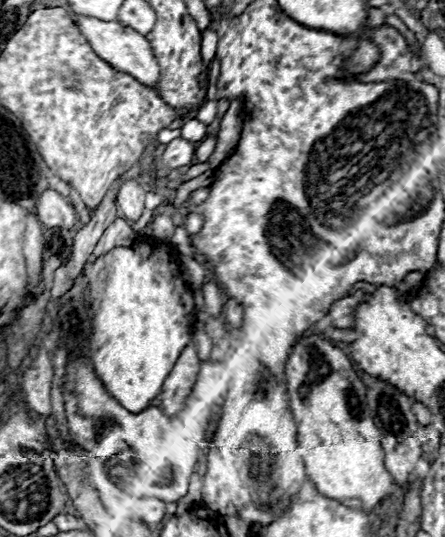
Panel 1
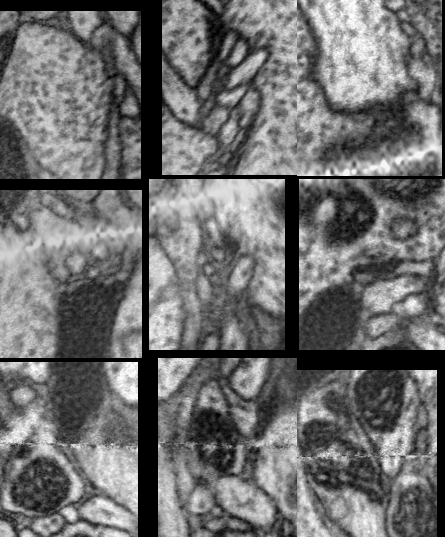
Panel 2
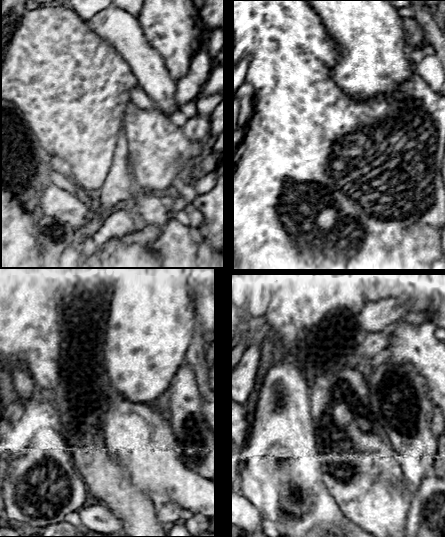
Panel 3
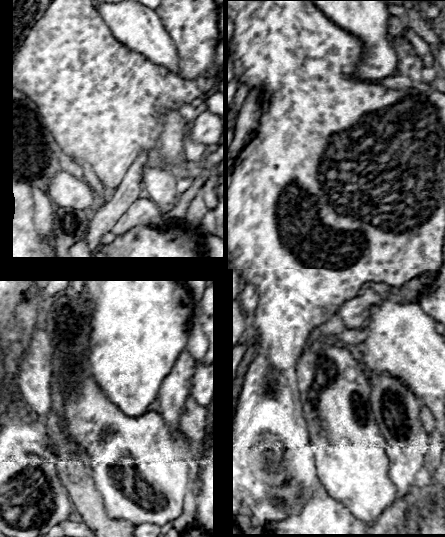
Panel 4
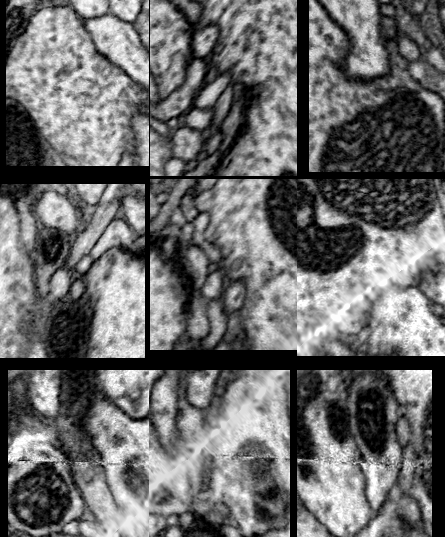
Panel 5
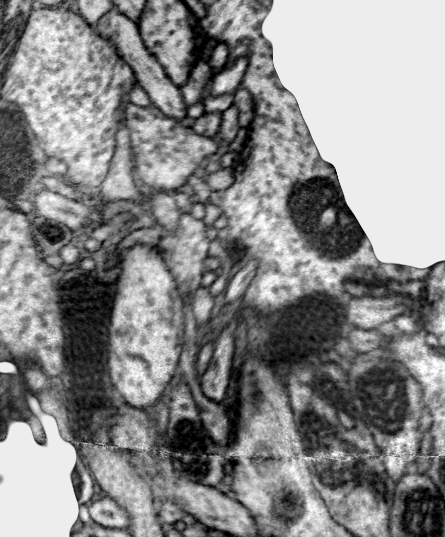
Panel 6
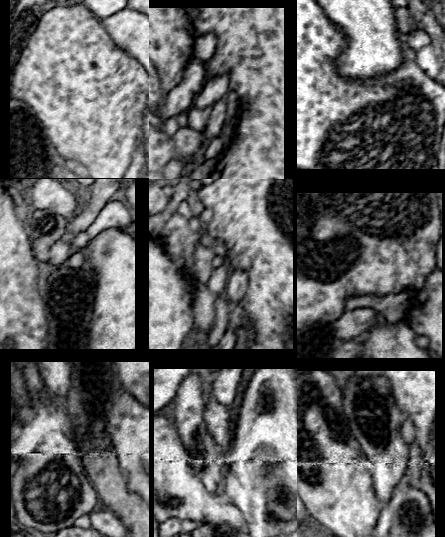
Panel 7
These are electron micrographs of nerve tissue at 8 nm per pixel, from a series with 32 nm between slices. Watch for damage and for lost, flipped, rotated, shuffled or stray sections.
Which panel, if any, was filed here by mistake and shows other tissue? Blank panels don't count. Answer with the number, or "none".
none

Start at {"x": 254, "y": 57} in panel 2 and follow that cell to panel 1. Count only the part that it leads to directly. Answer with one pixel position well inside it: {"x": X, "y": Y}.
{"x": 207, "y": 114}

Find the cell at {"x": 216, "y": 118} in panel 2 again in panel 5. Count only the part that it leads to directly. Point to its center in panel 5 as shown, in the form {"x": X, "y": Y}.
{"x": 187, "y": 143}

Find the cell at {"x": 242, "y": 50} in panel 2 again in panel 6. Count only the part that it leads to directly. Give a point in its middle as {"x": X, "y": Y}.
{"x": 220, "y": 55}

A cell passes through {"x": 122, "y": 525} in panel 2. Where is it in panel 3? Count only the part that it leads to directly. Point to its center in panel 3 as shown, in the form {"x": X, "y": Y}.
{"x": 98, "y": 519}

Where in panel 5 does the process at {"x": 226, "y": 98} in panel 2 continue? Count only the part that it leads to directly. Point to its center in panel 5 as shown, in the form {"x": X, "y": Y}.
{"x": 200, "y": 120}

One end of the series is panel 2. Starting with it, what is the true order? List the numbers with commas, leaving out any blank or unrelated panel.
2, 6, 3, 7, 5, 4, 1

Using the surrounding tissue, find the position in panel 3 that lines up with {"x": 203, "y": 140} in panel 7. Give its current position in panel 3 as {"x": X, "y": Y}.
{"x": 210, "y": 131}

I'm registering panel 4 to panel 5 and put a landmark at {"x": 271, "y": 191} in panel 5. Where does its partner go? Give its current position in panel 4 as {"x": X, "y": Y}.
{"x": 279, "y": 199}

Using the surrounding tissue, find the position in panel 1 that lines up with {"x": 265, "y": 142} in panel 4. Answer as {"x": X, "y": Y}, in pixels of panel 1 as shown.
{"x": 247, "y": 156}

